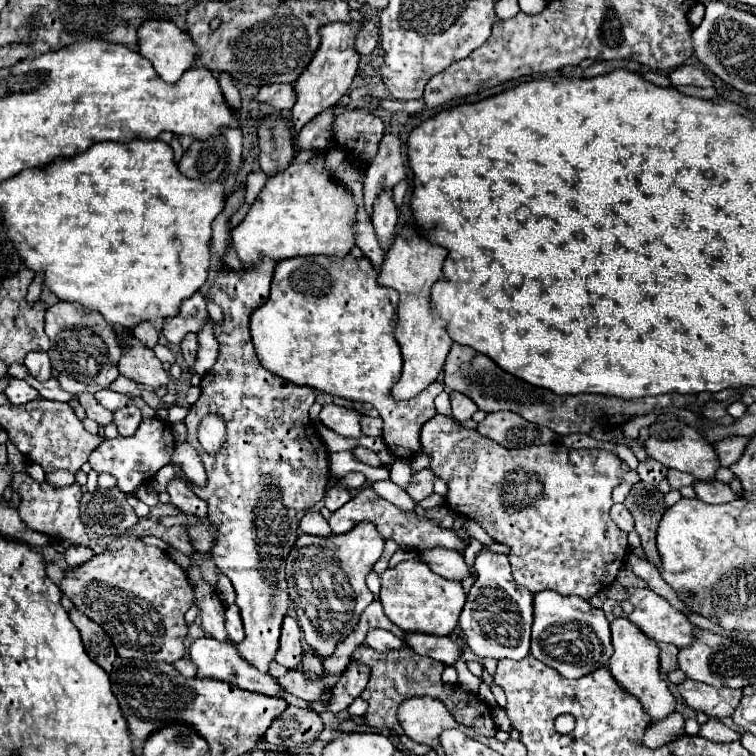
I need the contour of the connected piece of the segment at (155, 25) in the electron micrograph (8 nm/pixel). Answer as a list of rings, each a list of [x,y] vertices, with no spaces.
[[[152,19],[138,27],[138,53],[154,65],[164,81],[176,83],[192,67],[196,47],[192,47],[192,39],[172,21]]]

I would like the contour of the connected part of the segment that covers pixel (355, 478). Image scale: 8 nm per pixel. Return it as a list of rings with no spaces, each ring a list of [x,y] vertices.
[[[352,472],[347,474],[341,480],[339,484],[348,489],[360,489],[366,481],[366,477],[361,472]]]

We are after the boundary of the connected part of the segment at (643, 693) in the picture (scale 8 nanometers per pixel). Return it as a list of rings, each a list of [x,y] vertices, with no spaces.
[[[616,617],[610,623],[612,629],[612,645],[614,645],[614,655],[610,657],[608,667],[612,669],[612,677],[618,679],[618,683],[622,687],[626,687],[626,691],[630,691],[632,695],[636,695],[640,699],[640,703],[648,709],[648,713],[652,715],[652,723],[660,721],[662,717],[666,717],[668,713],[674,711],[676,707],[676,699],[668,689],[668,683],[660,677],[660,665],[658,665],[658,643],[644,635],[644,631],[640,631],[640,627],[636,627],[630,619],[626,617]]]

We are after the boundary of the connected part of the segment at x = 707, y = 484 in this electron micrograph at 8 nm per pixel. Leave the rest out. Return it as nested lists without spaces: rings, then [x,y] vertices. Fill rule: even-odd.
[[[712,479],[712,481],[696,481],[694,483],[694,491],[696,491],[696,497],[698,499],[702,499],[704,503],[712,503],[712,505],[730,503],[730,501],[734,501],[738,497],[730,489],[728,483],[722,483],[718,479]]]

